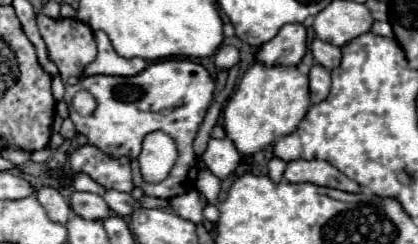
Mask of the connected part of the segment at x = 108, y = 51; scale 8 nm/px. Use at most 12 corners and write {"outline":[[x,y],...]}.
{"outline":[[103,30],[95,32],[97,56],[83,76],[135,76],[143,58],[123,58]]}

